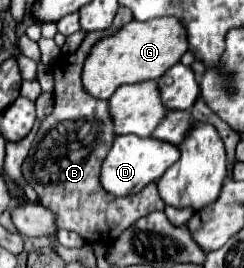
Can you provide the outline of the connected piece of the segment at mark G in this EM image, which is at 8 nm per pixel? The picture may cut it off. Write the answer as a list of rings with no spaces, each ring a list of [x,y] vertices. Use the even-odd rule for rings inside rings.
[[[174,17],[130,21],[116,35],[110,35],[90,49],[82,67],[82,87],[98,99],[110,99],[118,85],[160,79],[188,51],[188,39],[182,23]]]

